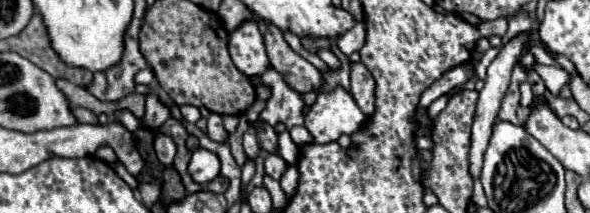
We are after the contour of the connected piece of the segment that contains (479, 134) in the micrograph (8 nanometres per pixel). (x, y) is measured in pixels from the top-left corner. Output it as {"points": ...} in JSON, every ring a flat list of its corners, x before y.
{"points":[[517,35,513,41,509,41,507,45,501,47,499,55,495,57,495,61,489,65,487,69,487,77,485,77,485,87,479,93,479,101,477,101,477,111,475,111,475,121,473,121,473,135,471,135,471,151,469,151,469,163,471,163,471,175,479,177,481,175,481,165,483,165,483,153,487,149,491,131,493,131,493,123,497,121,497,111,501,105,501,99,509,87,509,79,511,79,511,69,515,67,523,43,529,41,529,35]]}

